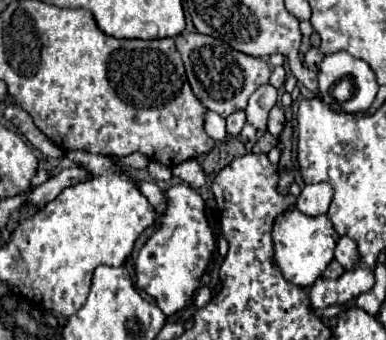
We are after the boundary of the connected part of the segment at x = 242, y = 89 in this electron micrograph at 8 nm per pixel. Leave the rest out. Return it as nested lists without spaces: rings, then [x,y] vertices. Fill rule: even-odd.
[[[198,32],[192,34],[180,34],[176,36],[176,48],[184,60],[186,76],[192,86],[194,96],[208,108],[218,112],[222,118],[230,116],[236,110],[244,110],[248,104],[248,98],[254,94],[254,90],[268,82],[270,68],[264,60],[242,54],[234,48],[230,48],[226,42],[216,40],[212,36],[204,36]]]

